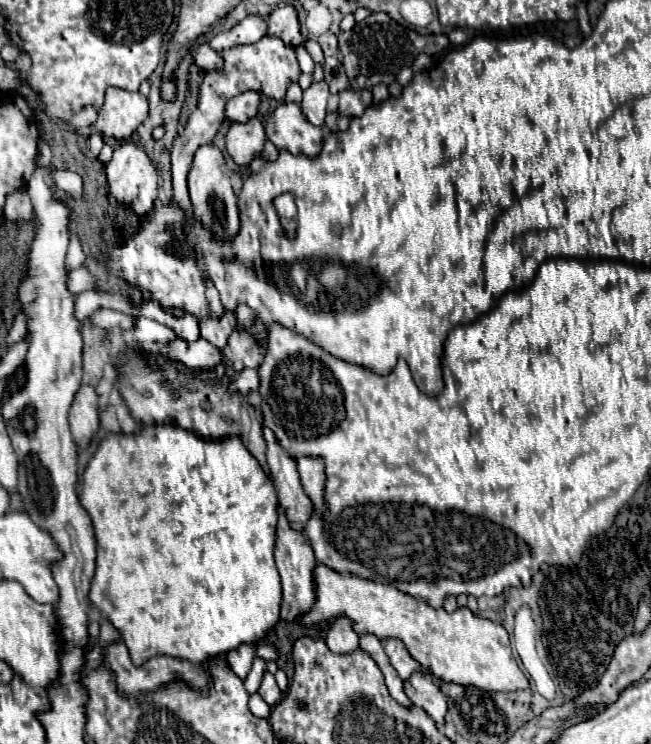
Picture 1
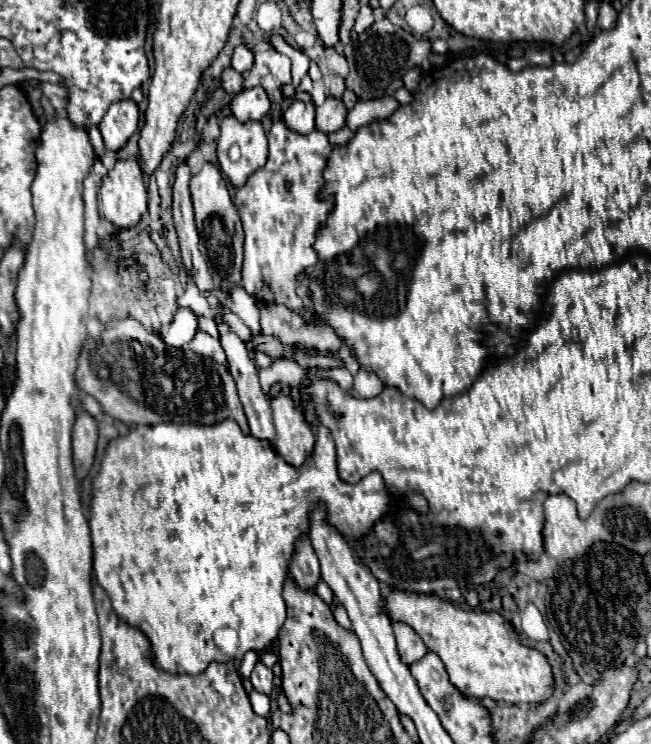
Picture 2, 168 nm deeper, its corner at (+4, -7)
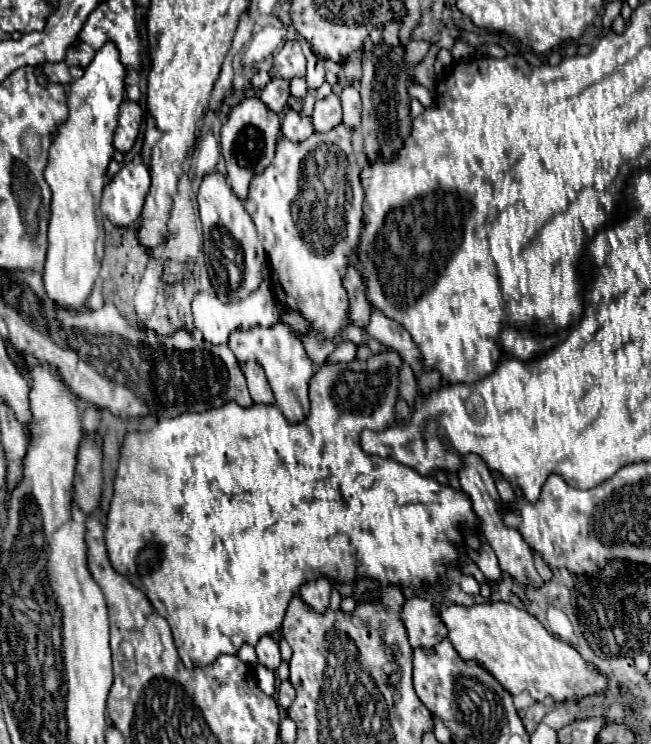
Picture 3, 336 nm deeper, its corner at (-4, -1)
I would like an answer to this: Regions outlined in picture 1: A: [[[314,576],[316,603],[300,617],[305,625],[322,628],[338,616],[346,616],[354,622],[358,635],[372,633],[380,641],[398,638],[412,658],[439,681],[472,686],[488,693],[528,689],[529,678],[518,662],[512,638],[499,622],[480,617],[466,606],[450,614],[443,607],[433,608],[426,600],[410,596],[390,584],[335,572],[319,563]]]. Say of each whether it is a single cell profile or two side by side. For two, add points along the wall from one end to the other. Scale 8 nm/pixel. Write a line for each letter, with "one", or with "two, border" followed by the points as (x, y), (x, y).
A: one

